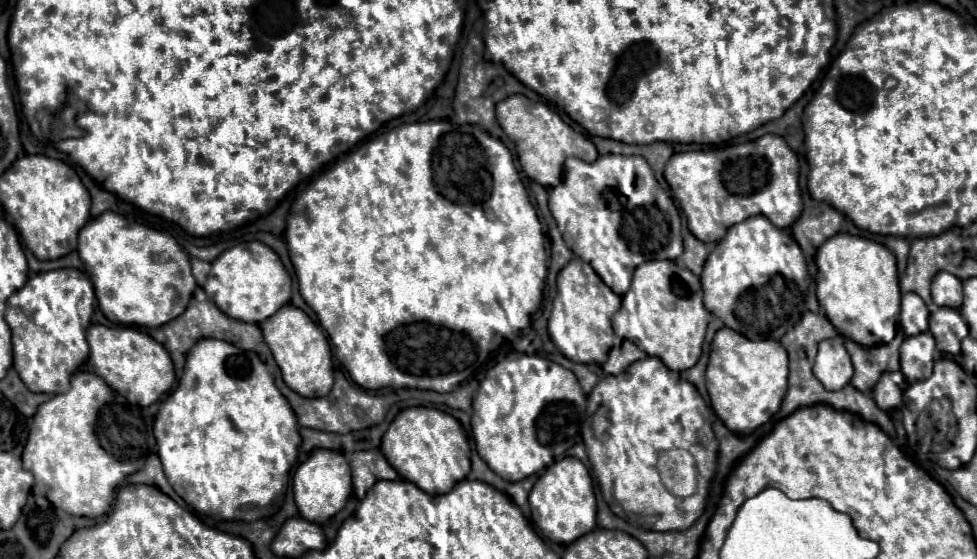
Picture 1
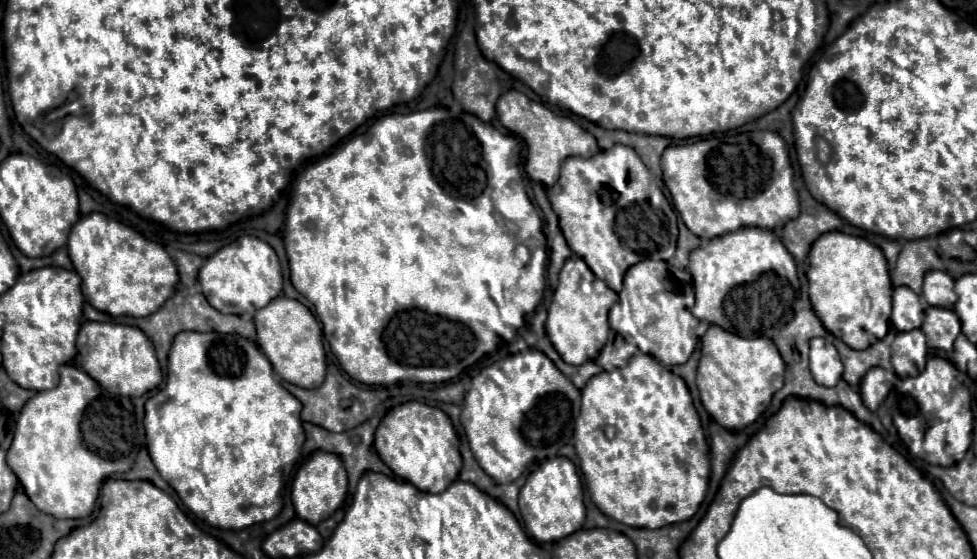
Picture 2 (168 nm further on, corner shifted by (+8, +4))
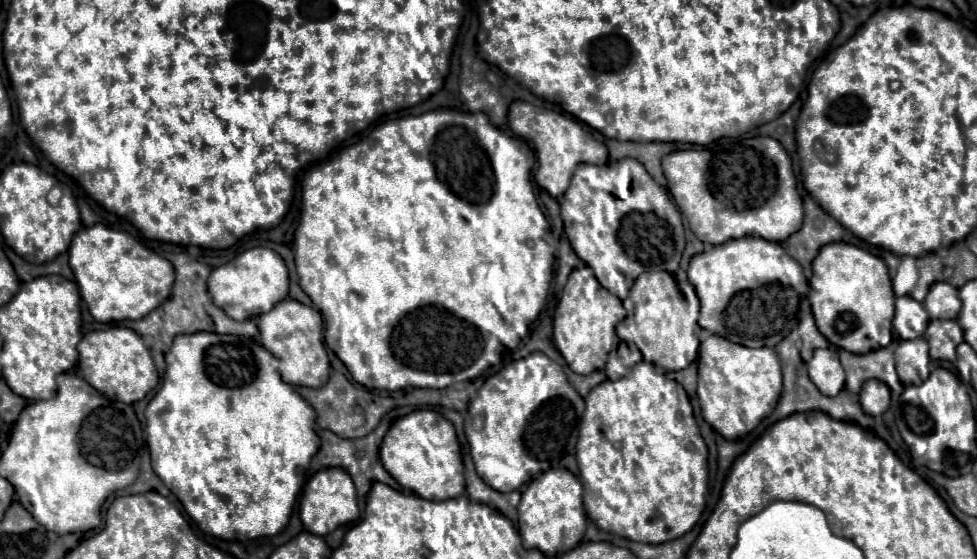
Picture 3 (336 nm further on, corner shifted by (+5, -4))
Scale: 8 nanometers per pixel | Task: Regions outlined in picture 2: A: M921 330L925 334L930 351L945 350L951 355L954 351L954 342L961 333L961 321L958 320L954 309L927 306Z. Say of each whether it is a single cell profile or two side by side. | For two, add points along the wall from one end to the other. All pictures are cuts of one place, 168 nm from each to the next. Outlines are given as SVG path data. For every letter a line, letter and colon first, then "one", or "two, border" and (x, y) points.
A: one

